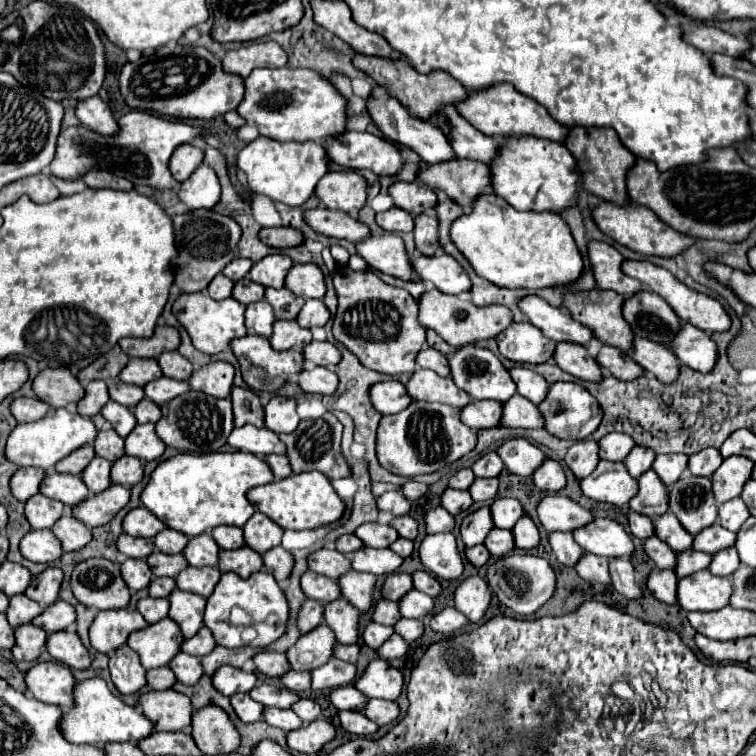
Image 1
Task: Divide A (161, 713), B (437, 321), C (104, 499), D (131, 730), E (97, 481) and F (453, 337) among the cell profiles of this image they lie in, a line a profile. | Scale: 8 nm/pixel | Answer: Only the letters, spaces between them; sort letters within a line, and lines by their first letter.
A
B F
C
D
E

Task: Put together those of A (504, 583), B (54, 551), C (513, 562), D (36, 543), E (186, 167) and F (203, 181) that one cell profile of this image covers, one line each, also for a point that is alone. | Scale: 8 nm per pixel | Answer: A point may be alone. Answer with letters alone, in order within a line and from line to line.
A C
B D
E
F

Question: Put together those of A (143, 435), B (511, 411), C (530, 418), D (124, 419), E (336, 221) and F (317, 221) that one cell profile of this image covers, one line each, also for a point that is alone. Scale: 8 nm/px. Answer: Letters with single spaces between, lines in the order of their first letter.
A
B C
D
E F

